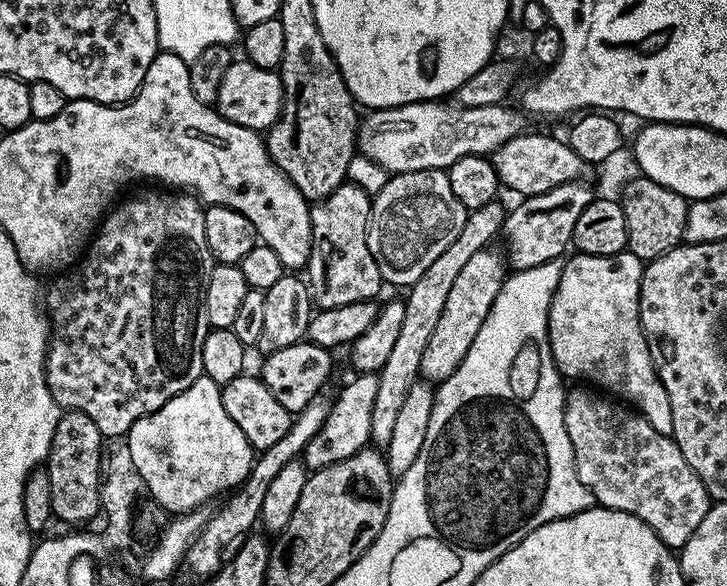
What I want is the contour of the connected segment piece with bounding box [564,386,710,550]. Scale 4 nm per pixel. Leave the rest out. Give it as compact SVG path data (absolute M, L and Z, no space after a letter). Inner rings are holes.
M588 386L567 389L564 421L574 450L576 473L582 486L592 491L593 501L642 518L666 547L683 548L706 518L710 497L690 462L682 458L675 440L658 434L635 408Z

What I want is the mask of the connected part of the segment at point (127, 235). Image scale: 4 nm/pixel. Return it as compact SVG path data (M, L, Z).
M160 190L164 192L148 192L145 196L136 196L133 200L121 199L105 215L98 231L93 235L82 259L67 274L60 274L51 281L48 293L43 293L42 304L50 313L50 331L48 333L48 353L44 355L44 373L50 394L61 409L81 412L92 419L98 426L100 435L105 438L123 437L138 422L138 418L157 412L170 398L182 394L198 377L204 375L202 366L202 342L209 332L206 318L206 286L212 273L212 251L206 242L206 226L204 225L204 208L201 201L191 194L180 190Z

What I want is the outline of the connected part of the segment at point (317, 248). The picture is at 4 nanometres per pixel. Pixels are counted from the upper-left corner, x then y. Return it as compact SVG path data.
M345 182L325 200L313 203L311 209L312 253L308 262L312 267L307 269L306 280L315 307L350 306L350 302L379 297L382 289L380 271L368 245L368 217L372 214L372 196L358 186Z

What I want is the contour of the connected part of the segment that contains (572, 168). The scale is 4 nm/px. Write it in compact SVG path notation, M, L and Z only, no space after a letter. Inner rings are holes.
M525 130L519 136L510 138L490 156L494 170L498 174L501 185L505 189L517 192L523 198L534 194L546 194L546 190L554 190L554 186L575 184L586 171L586 165L574 150L563 140L555 140L552 136L543 136L540 132Z

